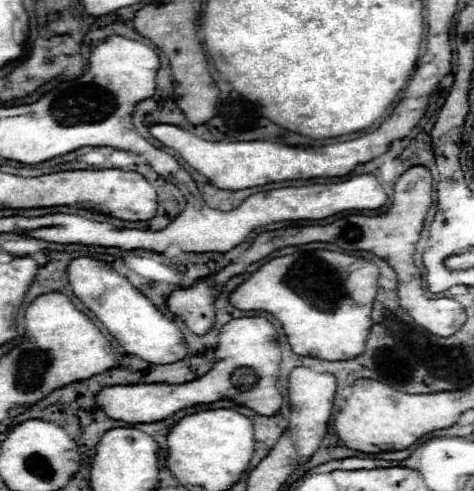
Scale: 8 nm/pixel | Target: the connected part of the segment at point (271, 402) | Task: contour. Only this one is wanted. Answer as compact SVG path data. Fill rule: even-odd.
M240 317L228 321L218 335L218 345L214 357L222 357L214 367L188 383L168 385L168 383L136 383L136 385L112 385L104 387L96 395L98 407L116 421L128 425L136 423L154 423L170 417L172 413L200 405L212 403L218 399L230 399L238 405L250 407L258 415L276 415L278 413L278 389L274 387L278 379L280 365L280 347L276 343L276 329L264 317Z

